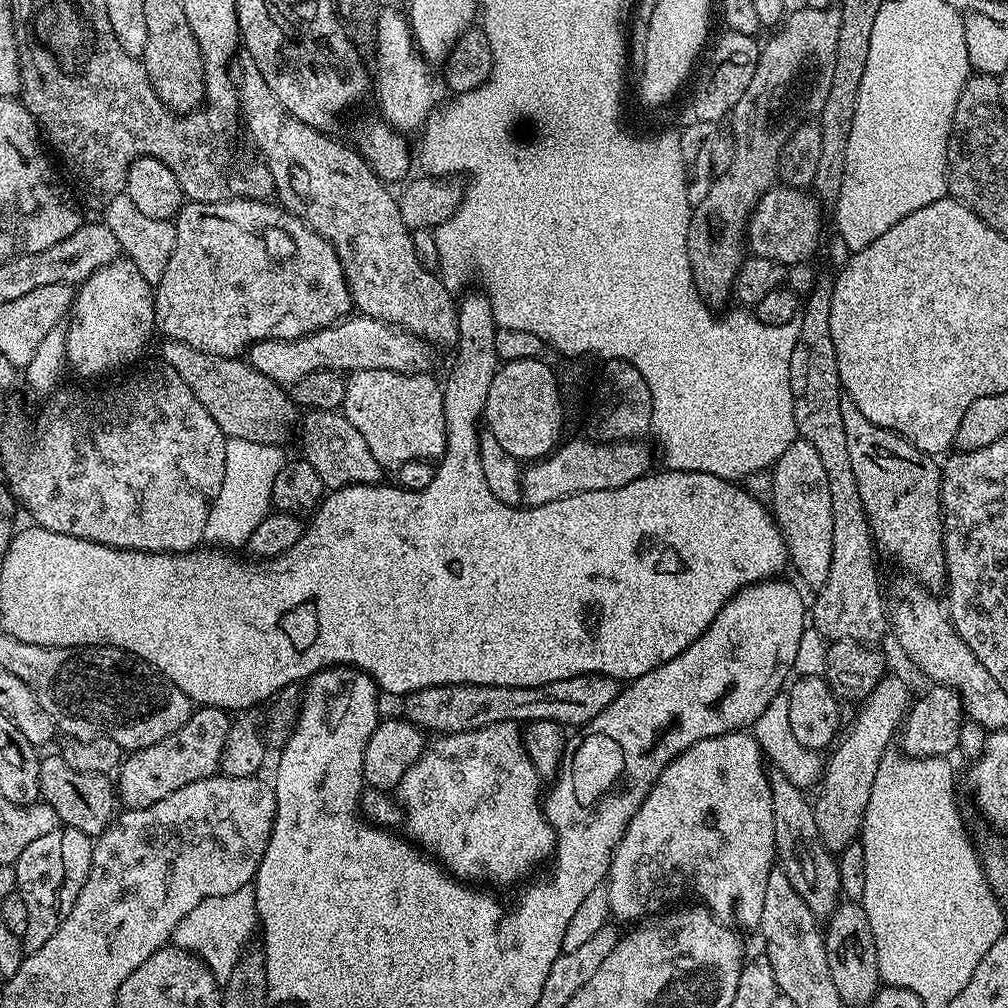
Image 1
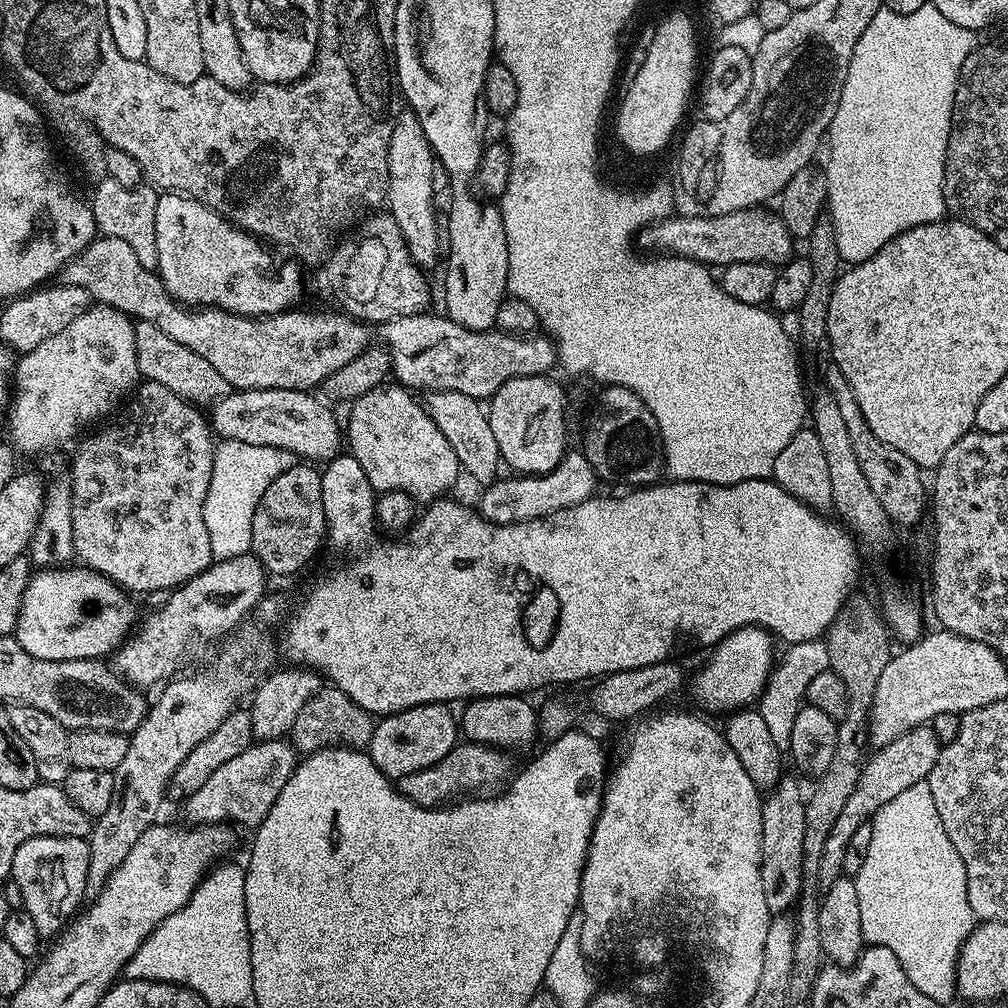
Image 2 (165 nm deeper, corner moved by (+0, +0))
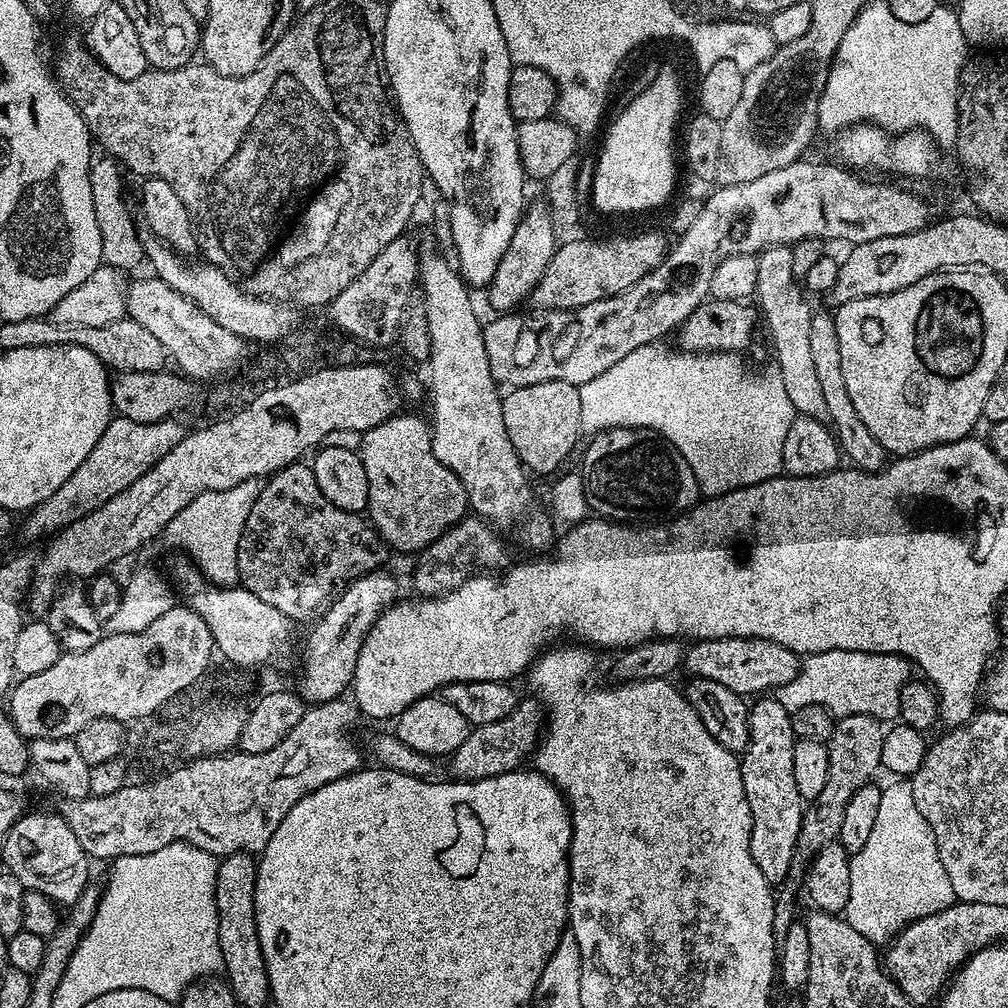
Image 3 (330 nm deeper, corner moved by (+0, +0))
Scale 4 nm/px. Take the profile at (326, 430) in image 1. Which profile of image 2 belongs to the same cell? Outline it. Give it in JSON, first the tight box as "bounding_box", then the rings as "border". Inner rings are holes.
{"bounding_box":[210,388,342,462],"border":[[[277,388],[232,390],[211,405],[210,427],[220,440],[250,442],[250,446],[274,446],[308,462],[327,462],[335,460],[342,452],[342,424],[336,421],[335,414],[327,406],[311,391]]]}

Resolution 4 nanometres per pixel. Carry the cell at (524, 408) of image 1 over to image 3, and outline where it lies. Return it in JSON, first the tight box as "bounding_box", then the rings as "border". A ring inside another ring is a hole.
{"bounding_box":[502,382,582,473],"border":[[[538,382],[534,386],[513,388],[507,394],[509,396],[503,397],[502,422],[506,422],[506,434],[510,434],[510,442],[518,454],[520,463],[529,473],[554,471],[571,454],[576,439],[582,436],[582,402],[579,387],[570,382]]]}

